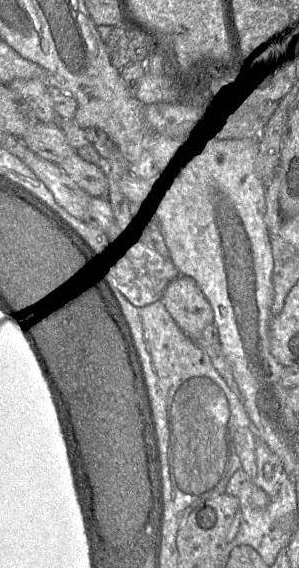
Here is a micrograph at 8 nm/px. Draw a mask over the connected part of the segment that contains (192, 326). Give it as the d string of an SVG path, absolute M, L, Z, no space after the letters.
M190 277L173 280L161 300L180 330L193 340L199 339L203 330L214 323L211 305Z

